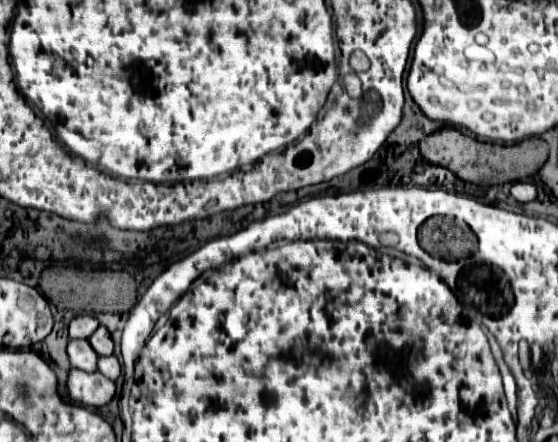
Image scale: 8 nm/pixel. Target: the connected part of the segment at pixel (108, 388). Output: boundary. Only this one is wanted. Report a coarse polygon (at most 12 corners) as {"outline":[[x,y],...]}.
{"outline":[[69,371],[73,401],[103,407],[115,395],[115,383],[95,373]]}

